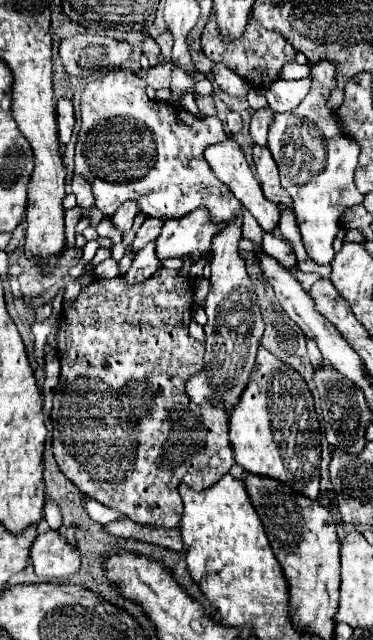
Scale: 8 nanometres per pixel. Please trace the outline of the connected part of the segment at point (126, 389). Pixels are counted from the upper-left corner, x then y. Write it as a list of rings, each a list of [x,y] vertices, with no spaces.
[[[184,258],[184,266],[180,270],[166,270],[160,268],[152,278],[140,282],[140,284],[128,284],[128,280],[114,278],[94,278],[90,286],[86,286],[80,296],[64,304],[60,322],[58,322],[58,358],[60,358],[60,382],[54,392],[54,408],[52,408],[52,448],[54,458],[64,472],[68,480],[72,480],[80,492],[88,494],[90,498],[96,498],[108,508],[114,508],[122,512],[126,518],[138,522],[138,524],[152,524],[152,526],[164,526],[164,528],[176,528],[182,518],[182,498],[178,494],[180,484],[188,484],[194,490],[202,492],[214,486],[224,474],[228,474],[232,460],[232,448],[228,444],[228,414],[224,410],[224,404],[192,404],[188,400],[188,394],[184,392],[186,382],[196,372],[202,372],[204,368],[204,346],[188,336],[188,324],[192,320],[192,304],[194,304],[194,280],[190,278],[190,266],[192,260]]]

